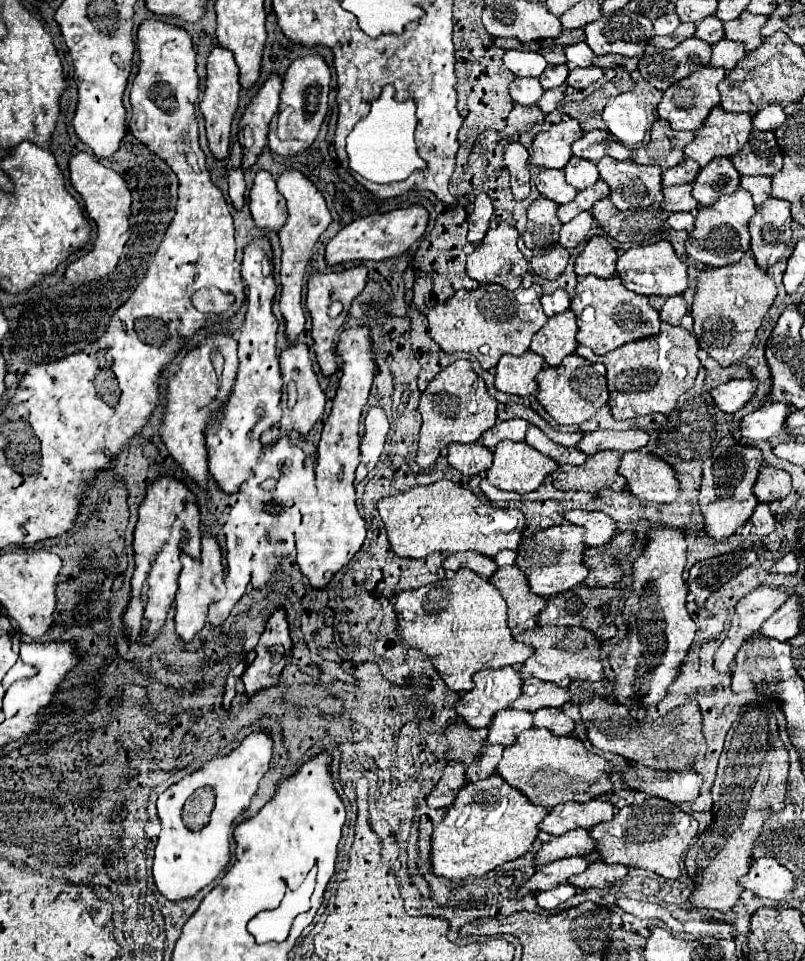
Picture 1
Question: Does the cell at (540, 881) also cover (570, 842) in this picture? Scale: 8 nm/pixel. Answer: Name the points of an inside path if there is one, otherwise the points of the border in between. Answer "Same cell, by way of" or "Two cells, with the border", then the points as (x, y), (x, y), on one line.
Two cells, with the border (537, 867), (548, 865), (553, 861), (558, 861), (559, 859), (564, 859), (565, 857), (587, 856)

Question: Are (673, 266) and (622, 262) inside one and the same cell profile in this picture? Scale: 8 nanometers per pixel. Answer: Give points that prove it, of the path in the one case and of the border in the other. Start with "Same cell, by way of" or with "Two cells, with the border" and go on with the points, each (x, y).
Same cell, by way of (672, 265)

